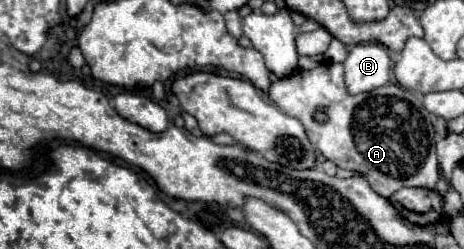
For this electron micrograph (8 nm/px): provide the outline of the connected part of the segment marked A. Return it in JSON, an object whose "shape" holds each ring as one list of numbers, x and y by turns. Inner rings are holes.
{"shape":[[323,61,311,71,295,71,279,81,275,81,269,87,269,99,281,107,283,113,299,119,305,125,307,137,315,149,333,161,341,169,351,169,351,171,361,171,367,179,371,189,379,193,381,197,391,197,395,191,401,187,425,187,425,189,435,189,439,181,437,173,437,155,435,155,435,125,433,125,433,115,423,107,423,97,415,95,399,85,383,85,371,93,361,93,361,95,349,95,345,91,343,83,343,65,333,63,333,61],[321,109,325,113,325,121,317,123,313,119,315,111]]}

